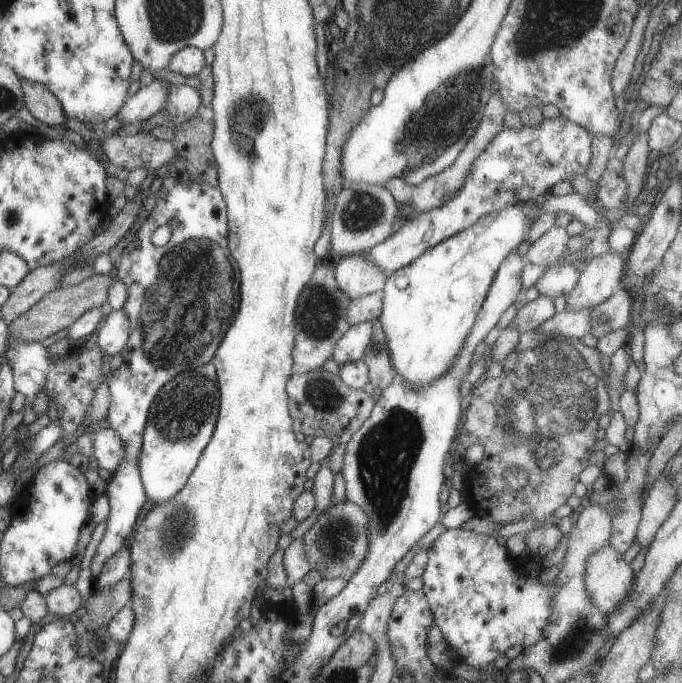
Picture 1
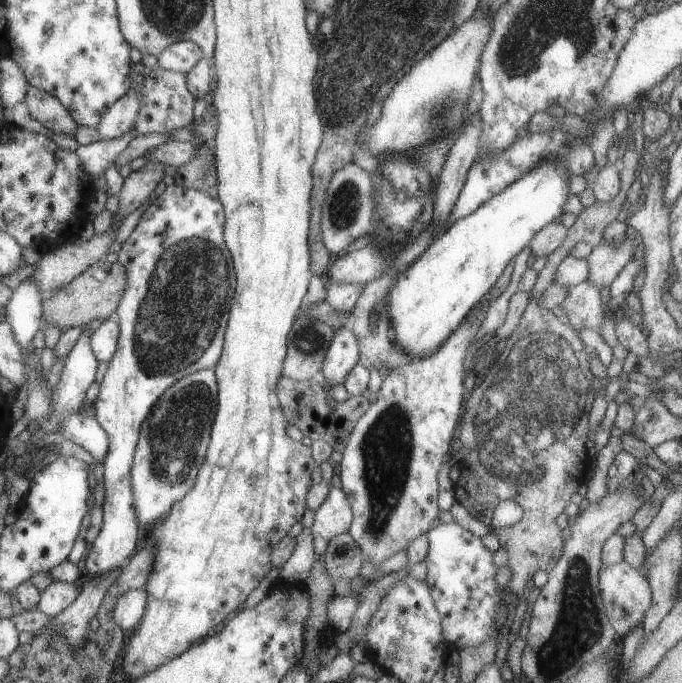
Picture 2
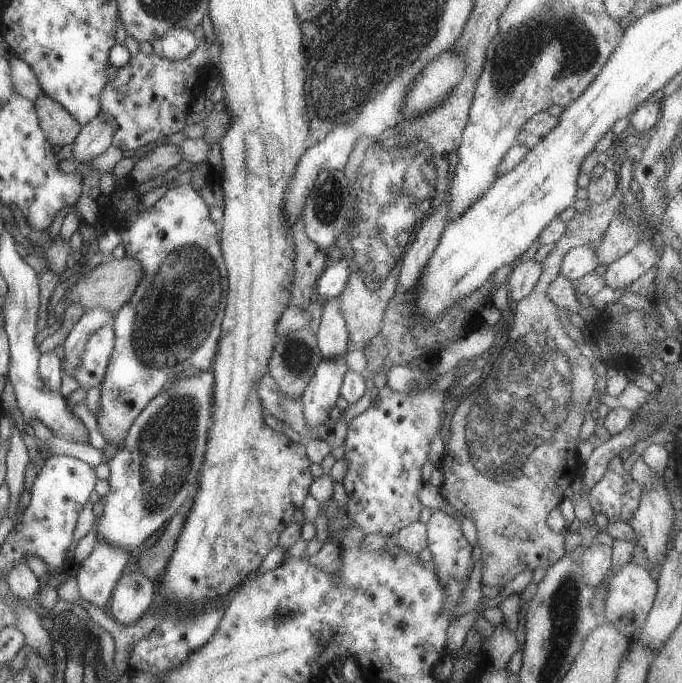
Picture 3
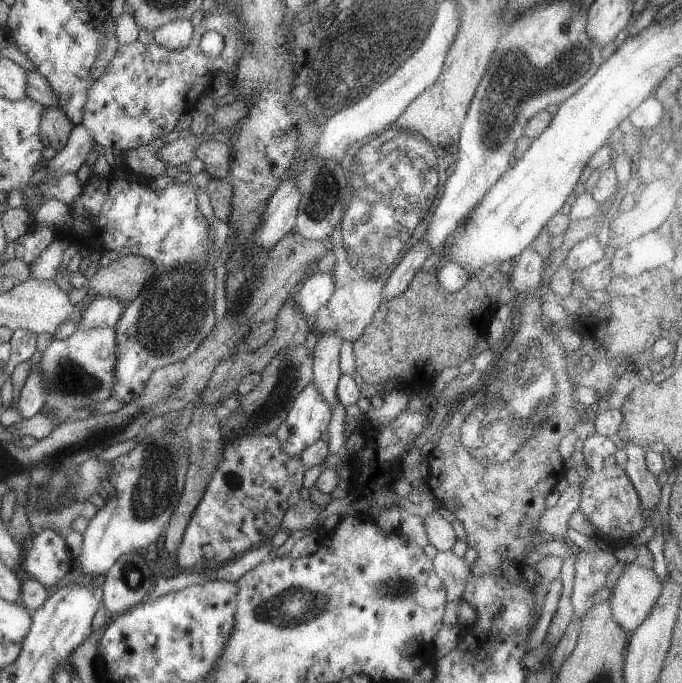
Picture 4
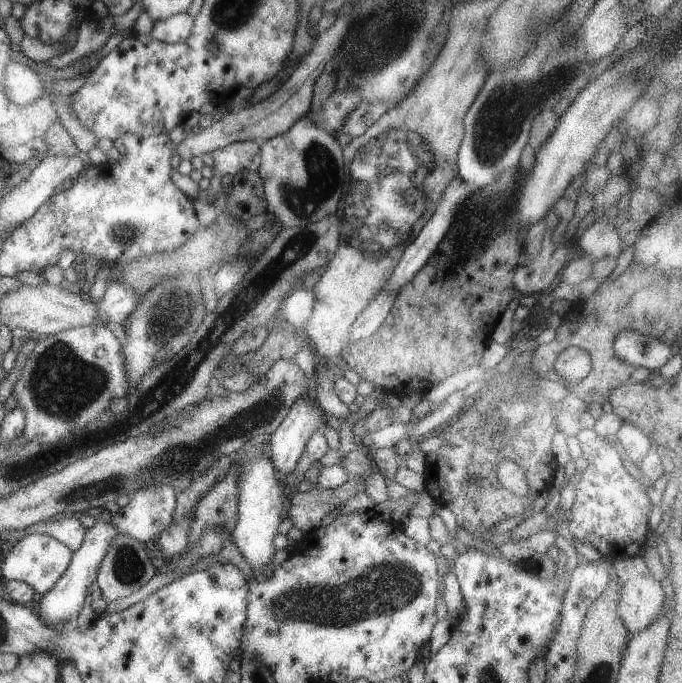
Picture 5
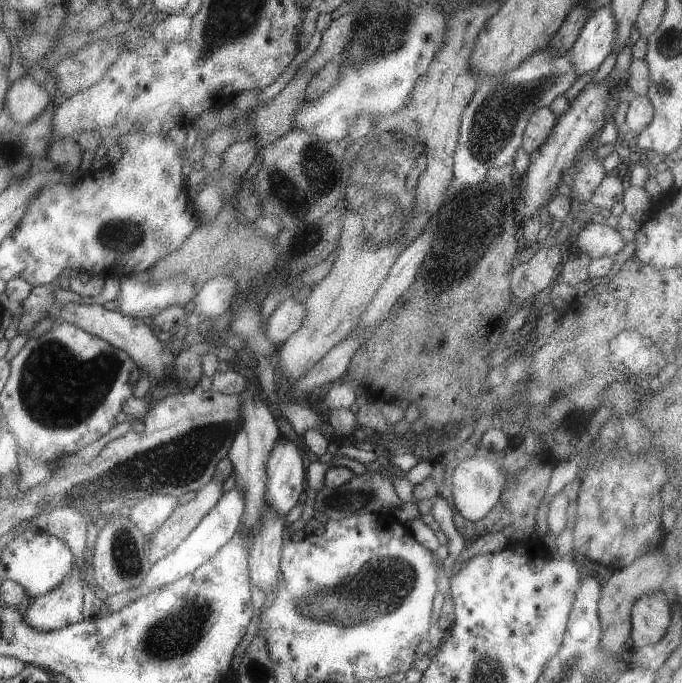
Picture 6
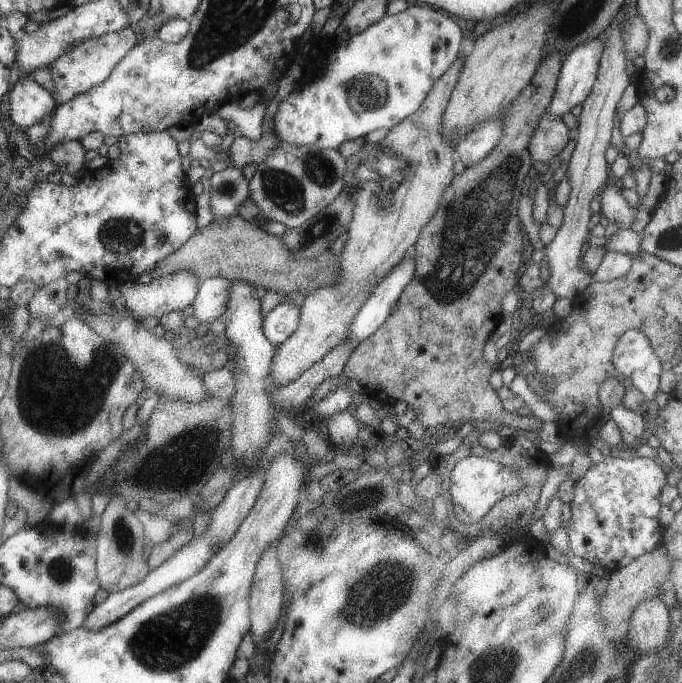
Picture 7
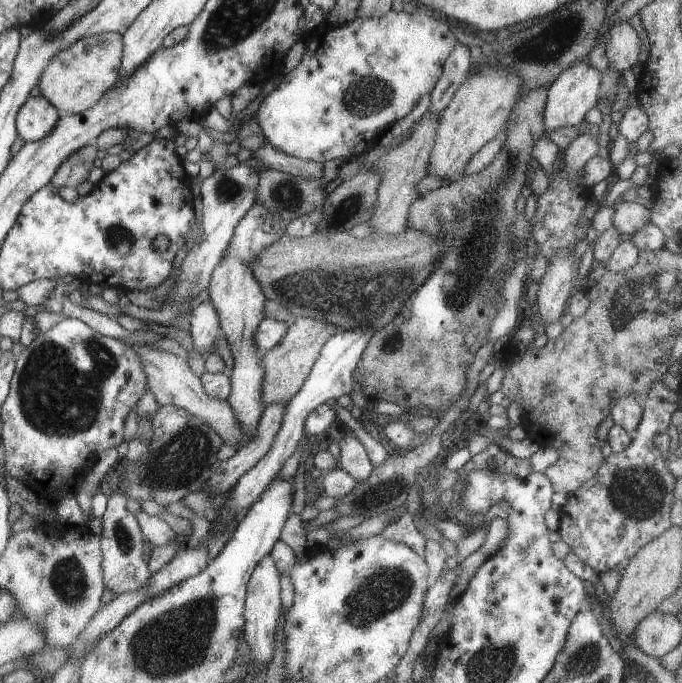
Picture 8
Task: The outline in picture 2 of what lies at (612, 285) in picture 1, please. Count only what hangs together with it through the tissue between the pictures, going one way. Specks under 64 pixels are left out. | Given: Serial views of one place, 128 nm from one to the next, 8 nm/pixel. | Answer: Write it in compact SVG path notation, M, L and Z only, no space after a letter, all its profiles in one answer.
M602 242L599 246L592 247L587 259L587 282L597 286L600 290L604 286L609 286L611 281L625 266L626 262L632 256L634 250L627 250L627 244L605 244Z

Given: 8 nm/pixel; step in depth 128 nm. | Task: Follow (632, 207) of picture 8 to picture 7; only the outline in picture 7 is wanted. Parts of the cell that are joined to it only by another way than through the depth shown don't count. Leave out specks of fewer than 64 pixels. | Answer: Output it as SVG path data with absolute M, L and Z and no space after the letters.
M607 183L598 196L600 213L618 230L629 229L636 216L636 208L631 208L620 195L618 183Z

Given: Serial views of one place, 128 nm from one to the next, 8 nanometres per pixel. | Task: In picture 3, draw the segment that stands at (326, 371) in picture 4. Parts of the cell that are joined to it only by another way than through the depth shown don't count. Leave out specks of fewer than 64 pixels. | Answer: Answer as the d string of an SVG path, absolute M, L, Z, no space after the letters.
M337 295L323 302L320 322L316 331L317 348L322 360L339 358L349 350L348 333L346 332L343 316L339 312Z

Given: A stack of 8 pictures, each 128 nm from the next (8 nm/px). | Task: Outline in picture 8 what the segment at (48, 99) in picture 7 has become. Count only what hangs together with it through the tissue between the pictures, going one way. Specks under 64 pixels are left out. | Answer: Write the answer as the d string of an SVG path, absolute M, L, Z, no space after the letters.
M43 96L25 98L15 116L15 128L19 142L33 142L53 130L60 116L51 102Z

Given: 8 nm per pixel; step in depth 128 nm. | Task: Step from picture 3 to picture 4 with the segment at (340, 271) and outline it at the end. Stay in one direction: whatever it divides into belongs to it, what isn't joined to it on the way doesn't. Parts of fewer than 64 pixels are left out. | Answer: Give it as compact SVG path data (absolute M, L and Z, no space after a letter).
M311 271L297 286L292 300L303 314L311 315L333 294L333 281L331 272Z

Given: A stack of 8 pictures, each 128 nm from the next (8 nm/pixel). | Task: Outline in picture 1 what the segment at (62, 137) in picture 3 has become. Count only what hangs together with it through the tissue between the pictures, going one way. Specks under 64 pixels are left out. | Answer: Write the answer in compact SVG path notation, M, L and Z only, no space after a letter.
M20 81L25 108L41 126L56 127L66 121L59 101L42 84Z

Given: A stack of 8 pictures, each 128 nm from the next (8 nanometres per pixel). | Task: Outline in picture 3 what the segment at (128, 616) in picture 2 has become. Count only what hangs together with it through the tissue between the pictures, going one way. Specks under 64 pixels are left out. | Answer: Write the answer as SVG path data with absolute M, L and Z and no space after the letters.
M133 559L117 579L104 610L115 623L133 625L150 608L151 600L153 600L155 594L155 589L151 586L151 580L145 574L139 572L136 560Z

